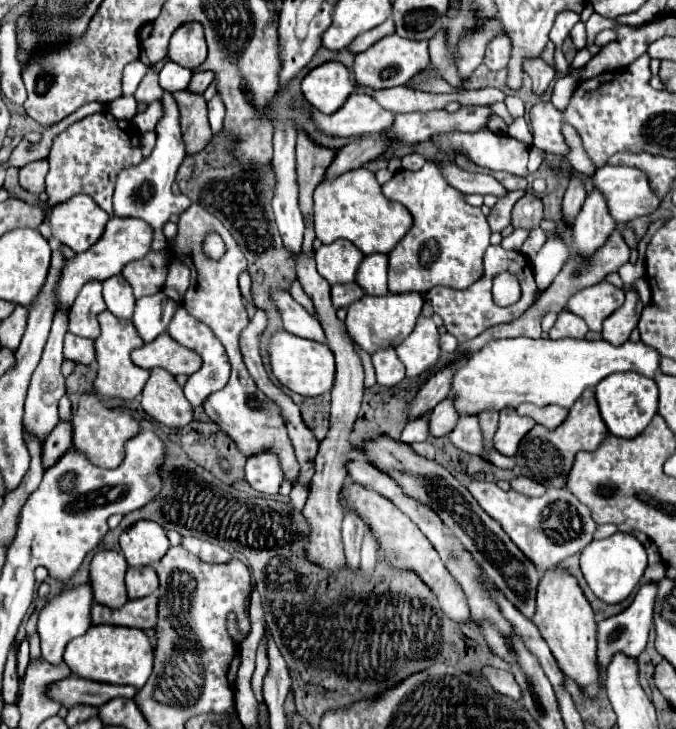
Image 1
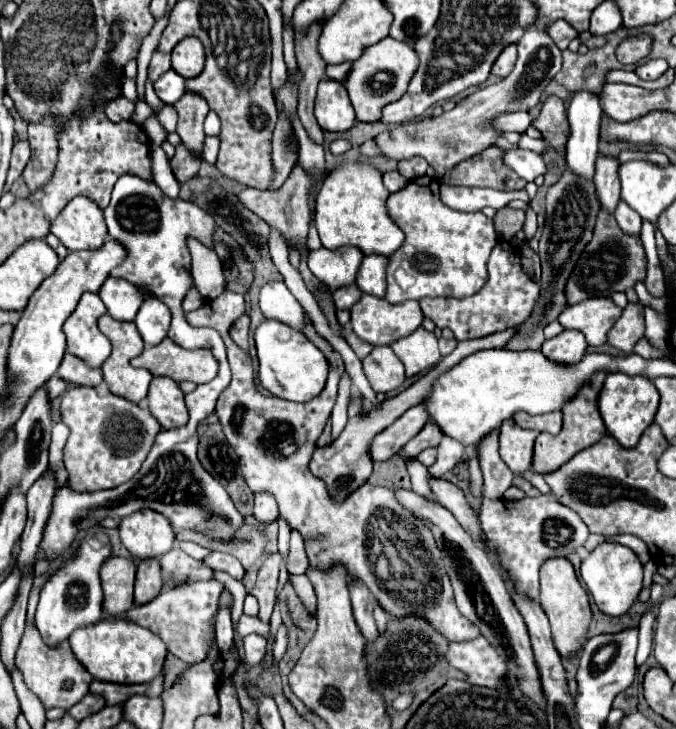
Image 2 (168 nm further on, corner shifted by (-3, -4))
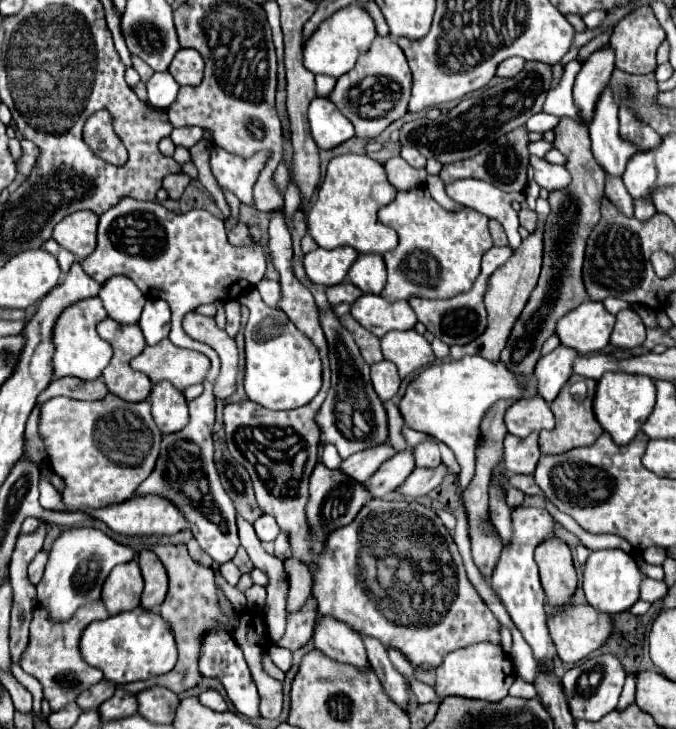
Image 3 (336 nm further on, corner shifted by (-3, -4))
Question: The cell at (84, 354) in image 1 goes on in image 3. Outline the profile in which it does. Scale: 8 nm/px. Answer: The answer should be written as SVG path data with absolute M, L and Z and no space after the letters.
M67 378L67 380L53 380L39 396L37 396L37 406L41 406L43 402L47 402L49 398L55 396L69 396L73 400L101 400L107 396L107 386L101 378L93 380L93 382L83 382L83 380L75 380L75 378Z

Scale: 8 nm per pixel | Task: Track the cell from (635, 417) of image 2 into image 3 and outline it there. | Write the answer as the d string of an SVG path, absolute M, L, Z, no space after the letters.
M607 372L597 382L597 392L593 400L595 418L599 420L601 428L611 434L613 442L619 446L629 444L635 438L643 420L647 420L647 416L651 414L653 406L655 406L655 382L647 376Z

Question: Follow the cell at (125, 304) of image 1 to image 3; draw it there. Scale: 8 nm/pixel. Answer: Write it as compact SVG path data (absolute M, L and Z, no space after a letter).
M113 276L109 278L101 290L99 298L103 300L103 306L119 324L137 324L141 318L141 310L145 304L145 296L139 288L135 288L133 280L127 276Z

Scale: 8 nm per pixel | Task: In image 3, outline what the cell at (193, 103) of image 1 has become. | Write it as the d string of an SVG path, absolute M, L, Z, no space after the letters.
M171 174L163 180L163 188L167 190L171 200L179 200L189 182L191 182L191 178L187 174Z

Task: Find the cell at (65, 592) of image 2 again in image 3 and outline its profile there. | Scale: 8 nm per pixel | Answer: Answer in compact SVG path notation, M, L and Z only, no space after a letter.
M67 528L51 546L45 574L37 584L37 600L43 608L49 610L55 622L69 620L79 606L99 600L103 580L117 564L131 562L135 554L137 552L131 546L115 542L97 528Z

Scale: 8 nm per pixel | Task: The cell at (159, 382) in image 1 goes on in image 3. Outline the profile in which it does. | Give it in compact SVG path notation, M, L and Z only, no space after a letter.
M167 380L157 382L149 394L153 420L163 434L173 434L185 428L189 420L187 400L181 390L177 390Z

